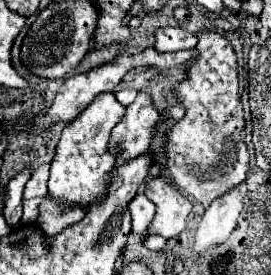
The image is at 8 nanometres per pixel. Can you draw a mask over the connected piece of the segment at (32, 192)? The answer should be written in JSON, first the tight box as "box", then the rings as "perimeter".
{"box":[23,164,49,200],"perimeter":[[[49,164],[39,166],[33,172],[33,176],[29,178],[29,182],[25,184],[23,198],[29,200],[29,198],[43,198],[43,196],[47,196],[47,178],[49,178]]]}

